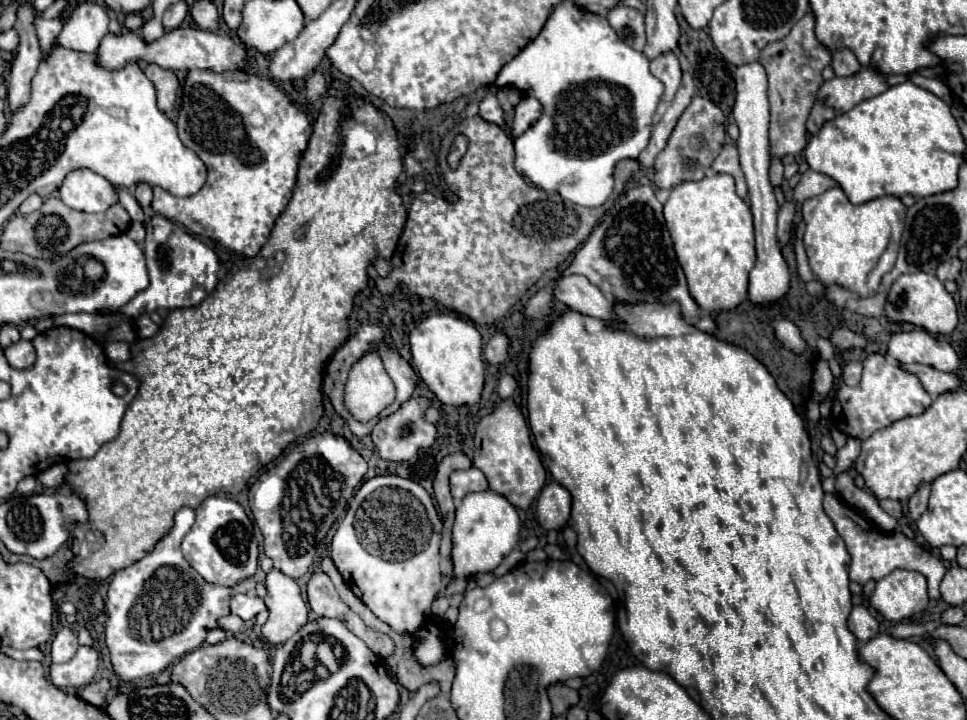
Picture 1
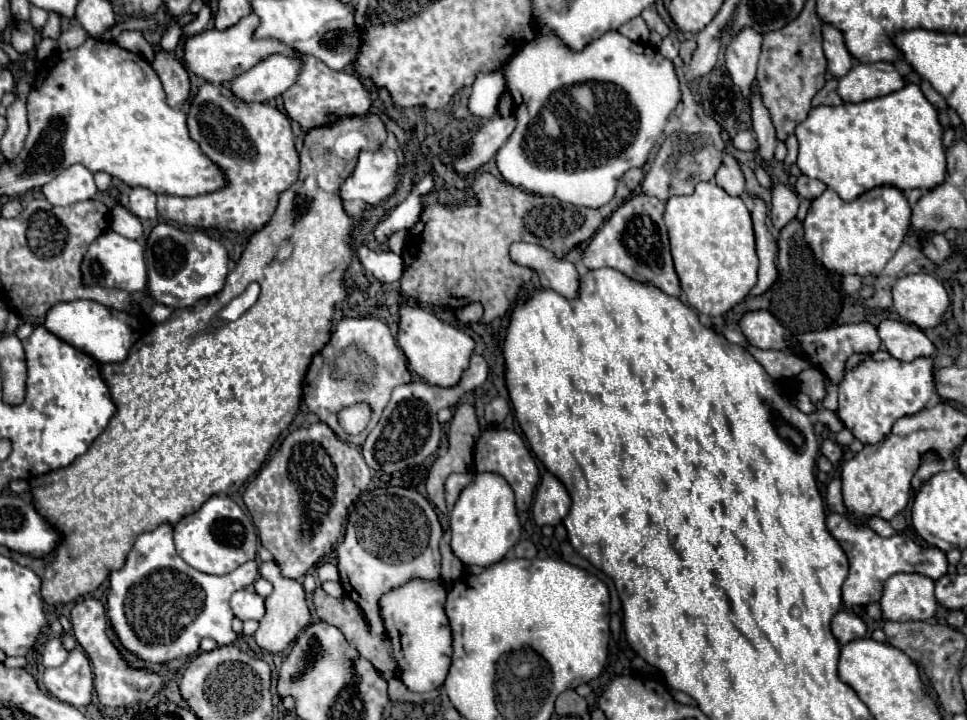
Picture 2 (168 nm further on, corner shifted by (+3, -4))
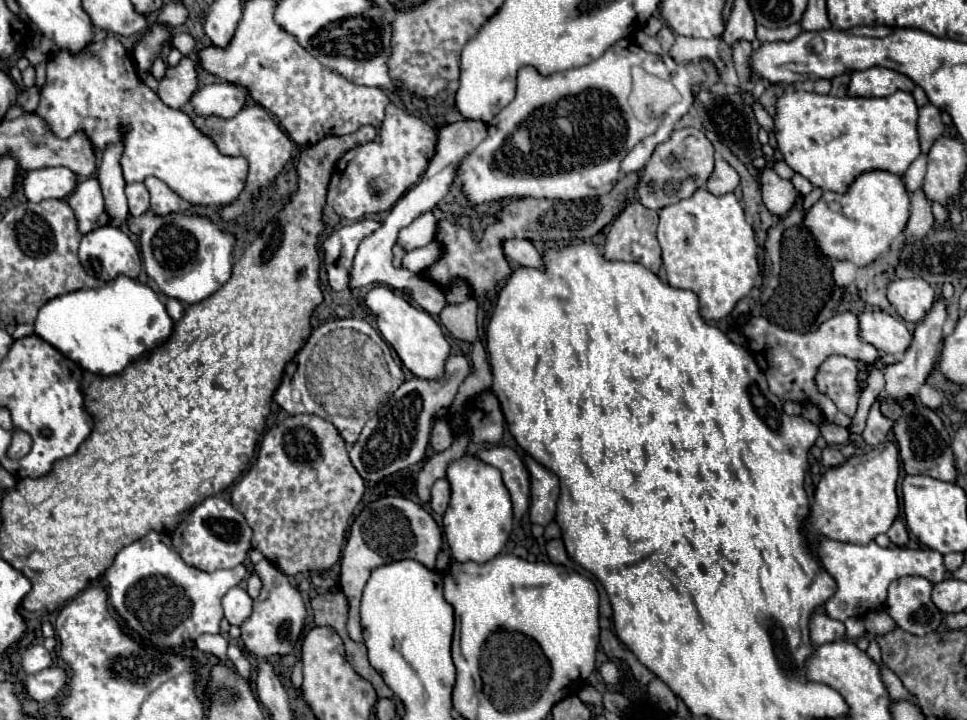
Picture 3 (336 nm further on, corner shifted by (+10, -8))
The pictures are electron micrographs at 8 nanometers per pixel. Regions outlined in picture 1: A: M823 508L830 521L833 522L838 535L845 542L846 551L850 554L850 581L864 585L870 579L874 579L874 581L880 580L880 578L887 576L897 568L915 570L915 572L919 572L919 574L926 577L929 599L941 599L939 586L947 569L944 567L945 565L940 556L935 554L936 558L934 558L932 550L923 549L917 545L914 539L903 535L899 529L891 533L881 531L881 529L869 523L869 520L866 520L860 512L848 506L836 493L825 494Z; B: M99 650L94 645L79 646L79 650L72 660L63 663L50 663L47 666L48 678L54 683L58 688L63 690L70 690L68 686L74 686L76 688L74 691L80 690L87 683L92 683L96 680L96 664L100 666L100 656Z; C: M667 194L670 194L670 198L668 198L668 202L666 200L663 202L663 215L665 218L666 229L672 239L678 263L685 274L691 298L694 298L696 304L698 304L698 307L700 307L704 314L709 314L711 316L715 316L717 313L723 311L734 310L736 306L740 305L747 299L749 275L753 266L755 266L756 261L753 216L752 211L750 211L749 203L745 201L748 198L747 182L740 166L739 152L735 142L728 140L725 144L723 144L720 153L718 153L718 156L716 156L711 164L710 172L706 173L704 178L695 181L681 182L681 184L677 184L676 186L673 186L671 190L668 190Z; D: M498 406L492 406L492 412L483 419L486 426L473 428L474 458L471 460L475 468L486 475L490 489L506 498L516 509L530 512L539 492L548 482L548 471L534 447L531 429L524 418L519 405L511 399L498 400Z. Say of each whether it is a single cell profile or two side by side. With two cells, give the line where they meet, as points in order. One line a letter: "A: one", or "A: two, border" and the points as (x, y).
A: one
B: one
C: two, border (710, 172), (729, 173), (734, 180), (735, 192), (744, 201)
D: one

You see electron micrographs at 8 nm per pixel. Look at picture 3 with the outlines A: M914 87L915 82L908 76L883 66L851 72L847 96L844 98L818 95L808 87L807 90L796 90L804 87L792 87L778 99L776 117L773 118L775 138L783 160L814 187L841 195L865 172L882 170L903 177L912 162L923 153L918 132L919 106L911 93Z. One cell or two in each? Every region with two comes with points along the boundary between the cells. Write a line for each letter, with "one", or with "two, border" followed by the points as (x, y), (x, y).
A: two, border (910, 92), (898, 89), (880, 97), (847, 96)

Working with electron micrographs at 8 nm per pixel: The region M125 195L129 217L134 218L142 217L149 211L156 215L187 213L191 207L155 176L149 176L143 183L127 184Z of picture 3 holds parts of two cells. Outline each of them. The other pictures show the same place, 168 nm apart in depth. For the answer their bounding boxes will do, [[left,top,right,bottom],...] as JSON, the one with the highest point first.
[[144,176,191,215],[125,183,150,218]]

